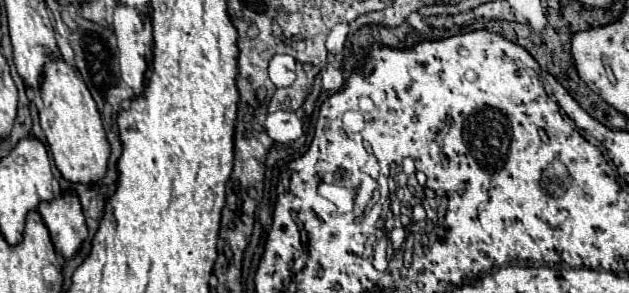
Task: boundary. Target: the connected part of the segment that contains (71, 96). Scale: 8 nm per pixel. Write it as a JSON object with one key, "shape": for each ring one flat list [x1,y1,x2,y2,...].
{"shape":[[61,59,45,65,45,81,41,81,39,93,43,99,43,109,39,113,41,129,61,175,69,183,81,183,87,187,99,183,107,173,111,147,107,143,99,111,87,85,79,73,69,63,65,63,65,59]]}

